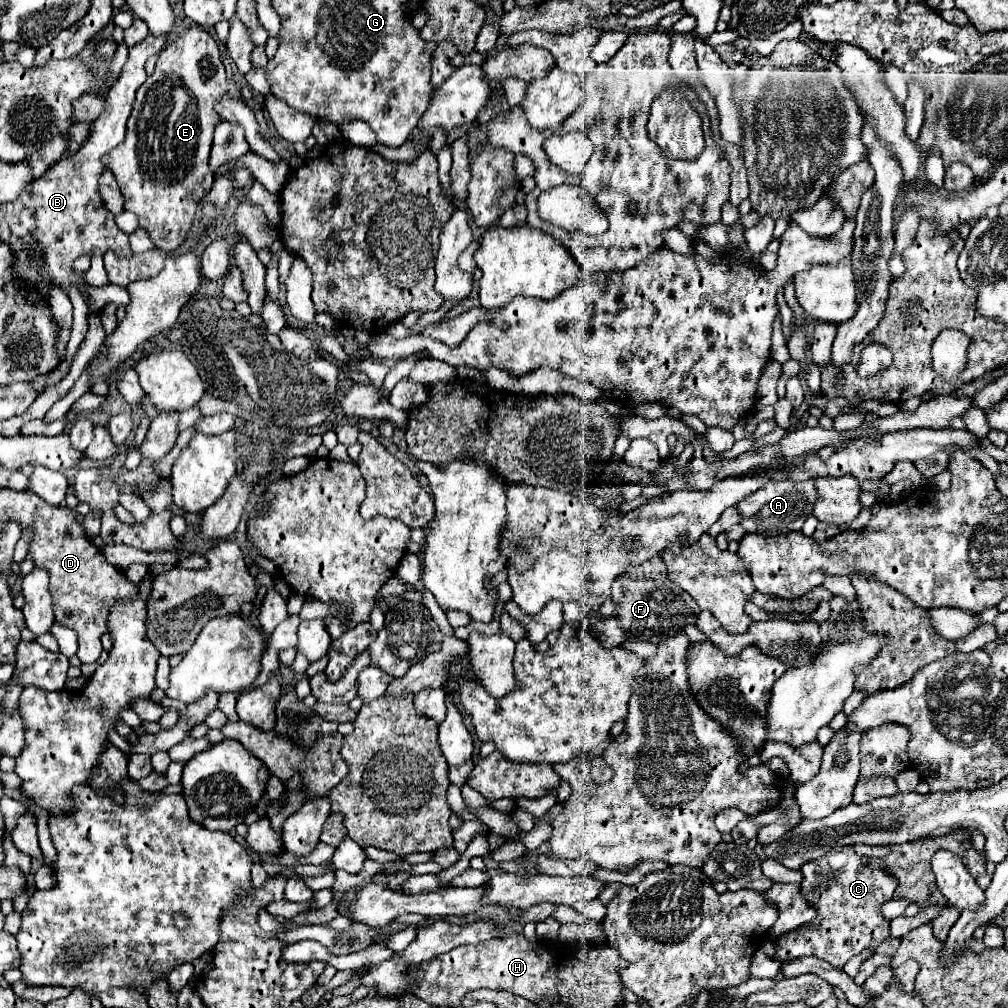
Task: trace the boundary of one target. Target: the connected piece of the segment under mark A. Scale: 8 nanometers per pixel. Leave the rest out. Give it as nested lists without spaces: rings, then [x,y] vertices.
[[[771,480],[765,484],[765,488],[757,490],[753,496],[741,500],[737,504],[737,510],[741,514],[741,526],[745,528],[747,534],[759,534],[759,536],[779,536],[785,532],[795,532],[801,530],[803,522],[811,514],[811,508],[817,500],[817,490],[815,490],[815,480],[803,480],[803,482],[793,482],[793,480]]]

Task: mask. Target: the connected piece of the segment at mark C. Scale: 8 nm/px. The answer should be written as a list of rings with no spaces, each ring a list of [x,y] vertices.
[[[849,846],[827,852],[821,856],[821,860],[803,864],[801,872],[805,874],[801,882],[801,894],[809,904],[815,906],[817,918],[785,936],[779,936],[775,958],[785,962],[789,958],[815,956],[833,964],[835,968],[843,968],[853,956],[867,948],[875,950],[885,938],[889,938],[889,920],[883,918],[881,906],[893,898],[897,888],[895,876],[877,868],[869,868],[865,856],[855,854]]]

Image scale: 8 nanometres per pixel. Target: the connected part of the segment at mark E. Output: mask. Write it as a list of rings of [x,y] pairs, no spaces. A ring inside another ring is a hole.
[[[201,26],[185,28],[171,44],[163,48],[155,72],[137,90],[137,100],[127,120],[125,140],[113,148],[109,156],[105,156],[105,168],[117,176],[117,184],[125,200],[125,210],[137,216],[139,226],[147,230],[157,250],[173,252],[183,244],[193,224],[197,202],[213,188],[213,172],[209,172],[209,150],[213,130],[221,120],[213,106],[223,94],[227,94],[227,78],[217,42]]]

